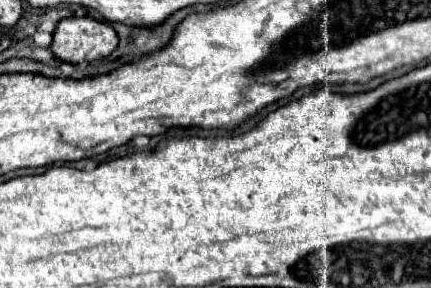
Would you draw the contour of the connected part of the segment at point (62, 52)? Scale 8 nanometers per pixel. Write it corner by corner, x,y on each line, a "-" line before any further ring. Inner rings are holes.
68,17
56,25
52,53
60,61
82,63
106,57
118,47
118,35
106,21
92,17

